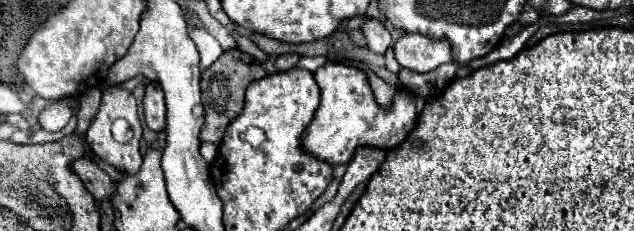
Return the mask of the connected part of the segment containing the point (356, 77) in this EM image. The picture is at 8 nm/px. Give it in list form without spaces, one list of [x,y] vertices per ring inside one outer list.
[[[326,63],[314,73],[314,79],[322,91],[322,101],[312,123],[302,135],[302,145],[306,151],[332,165],[348,163],[358,147],[376,147],[390,151],[398,147],[416,127],[418,113],[414,95],[410,91],[398,91],[390,107],[380,107],[372,93],[368,75],[358,67]]]

